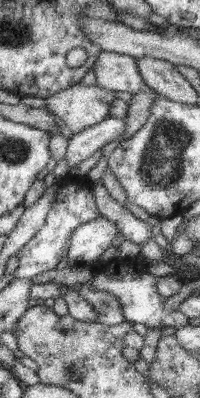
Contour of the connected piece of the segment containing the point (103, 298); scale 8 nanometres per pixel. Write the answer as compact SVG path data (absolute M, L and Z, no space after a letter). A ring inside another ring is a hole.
M87 283L82 285L78 294L92 304L94 310L98 312L97 321L100 323L110 326L126 321L122 314L123 307L116 296L103 290L90 289Z

